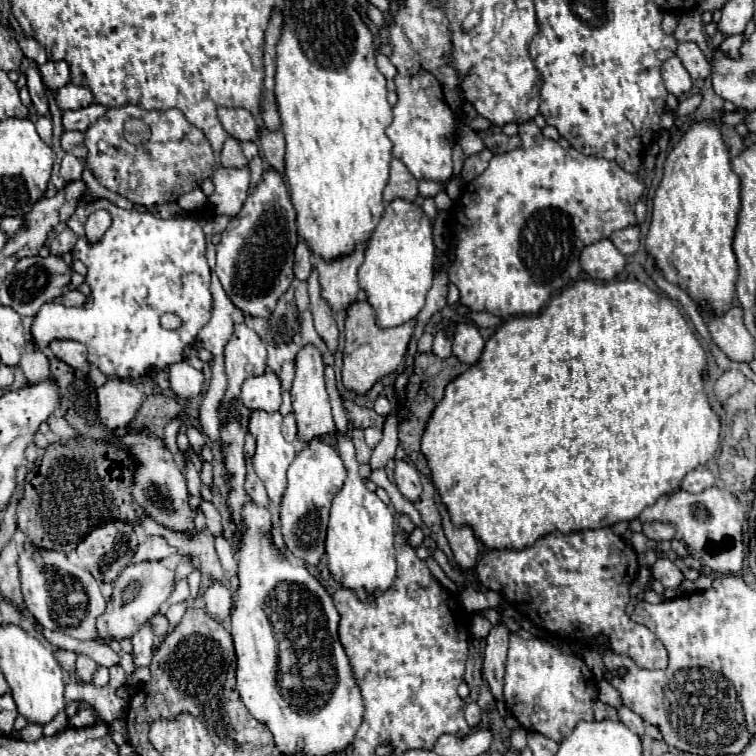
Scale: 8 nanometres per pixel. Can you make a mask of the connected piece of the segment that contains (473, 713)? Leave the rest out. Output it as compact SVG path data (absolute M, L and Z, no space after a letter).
M474 701L466 703L464 713L466 713L466 721L468 721L468 725L470 725L472 729L474 729L474 727L480 723L480 719L482 719L482 709L480 709Z

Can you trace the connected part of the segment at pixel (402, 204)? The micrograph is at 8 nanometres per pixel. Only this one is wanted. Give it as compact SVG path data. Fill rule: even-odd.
M394 199L386 205L386 213L376 225L364 263L358 271L360 287L368 293L368 303L374 307L380 327L398 327L418 317L424 299L434 279L436 247L432 239L432 221L422 207L404 199Z

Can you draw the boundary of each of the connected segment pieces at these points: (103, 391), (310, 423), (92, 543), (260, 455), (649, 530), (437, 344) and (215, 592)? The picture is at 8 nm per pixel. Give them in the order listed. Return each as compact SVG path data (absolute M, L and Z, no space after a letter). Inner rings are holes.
M108 379L96 389L98 415L108 429L124 429L138 413L146 395L130 381Z
M312 345L302 349L296 357L296 379L294 379L290 393L292 393L296 423L298 423L298 439L304 445L308 445L312 439L322 439L336 431L334 419L332 419L332 409L330 409L330 397L328 397L326 385L324 385L324 363L322 363L320 351L314 349Z
M114 521L114 525L94 529L94 533L78 545L76 555L82 567L88 569L96 581L114 583L120 571L132 561L136 547L138 537L134 527Z
M252 411L250 415L250 423L248 423L248 429L250 433L256 437L256 455L254 455L254 469L256 469L256 475L262 479L262 483L266 485L266 491L268 491L268 497L272 501L272 505L280 505L282 501L282 495L286 491L286 471L290 467L290 463L296 459L296 449L292 443L288 443L282 433L280 433L280 427L282 427L282 415L276 411L276 413L266 413L266 411Z
M660 521L644 523L644 535L652 541L670 541L674 537L674 527Z
M438 331L438 333L436 333L436 337L434 337L432 353L442 353L442 357L444 357L444 359L448 359L448 357L452 355L450 347L452 347L450 339L446 339L446 337L444 337L444 333L442 333L442 331Z
M214 581L210 583L204 593L204 611L216 619L218 623L224 623L230 619L230 609L232 609L232 589L228 589L224 583Z

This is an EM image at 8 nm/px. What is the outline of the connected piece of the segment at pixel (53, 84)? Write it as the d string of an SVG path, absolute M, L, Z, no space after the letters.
M48 61L46 65L40 67L40 73L42 73L44 85L52 91L64 87L70 81L70 69L64 61Z

